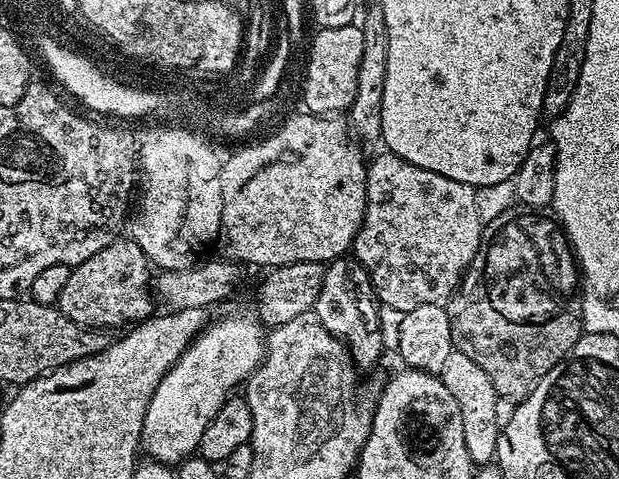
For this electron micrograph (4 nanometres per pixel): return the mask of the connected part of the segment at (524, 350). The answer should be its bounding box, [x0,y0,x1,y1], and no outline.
[447,206,583,402]

